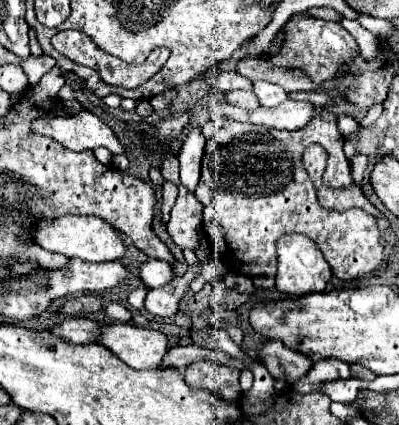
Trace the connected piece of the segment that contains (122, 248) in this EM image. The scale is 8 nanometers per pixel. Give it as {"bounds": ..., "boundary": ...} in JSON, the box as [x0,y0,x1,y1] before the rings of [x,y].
{"bounds":[33,214,127,262],"boundary":[[[67,214],[57,220],[51,220],[51,222],[41,222],[37,226],[37,230],[33,232],[33,238],[37,240],[37,244],[41,244],[43,248],[47,248],[51,252],[59,252],[69,258],[81,258],[85,262],[119,260],[127,252],[127,246],[123,242],[121,232],[117,232],[117,228],[113,228],[111,224],[107,224],[105,220],[101,220],[97,216],[71,216],[71,214]]]}

